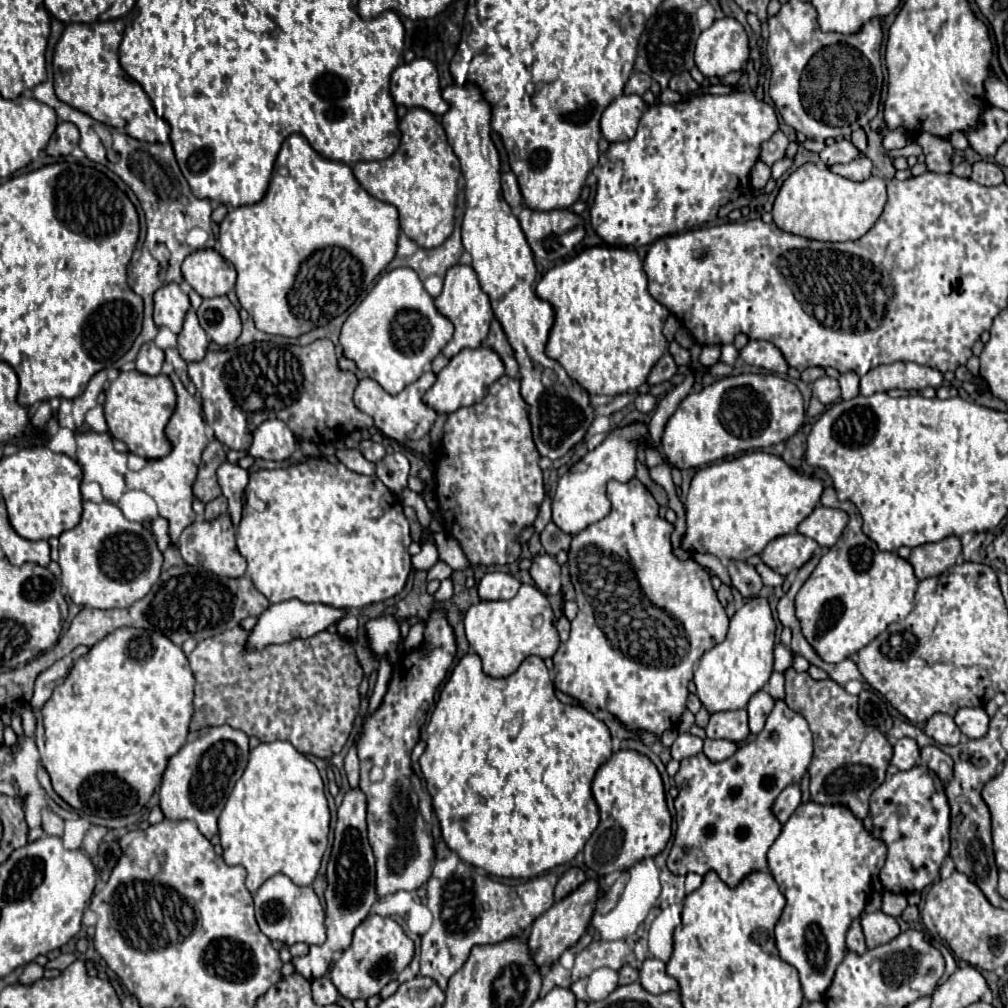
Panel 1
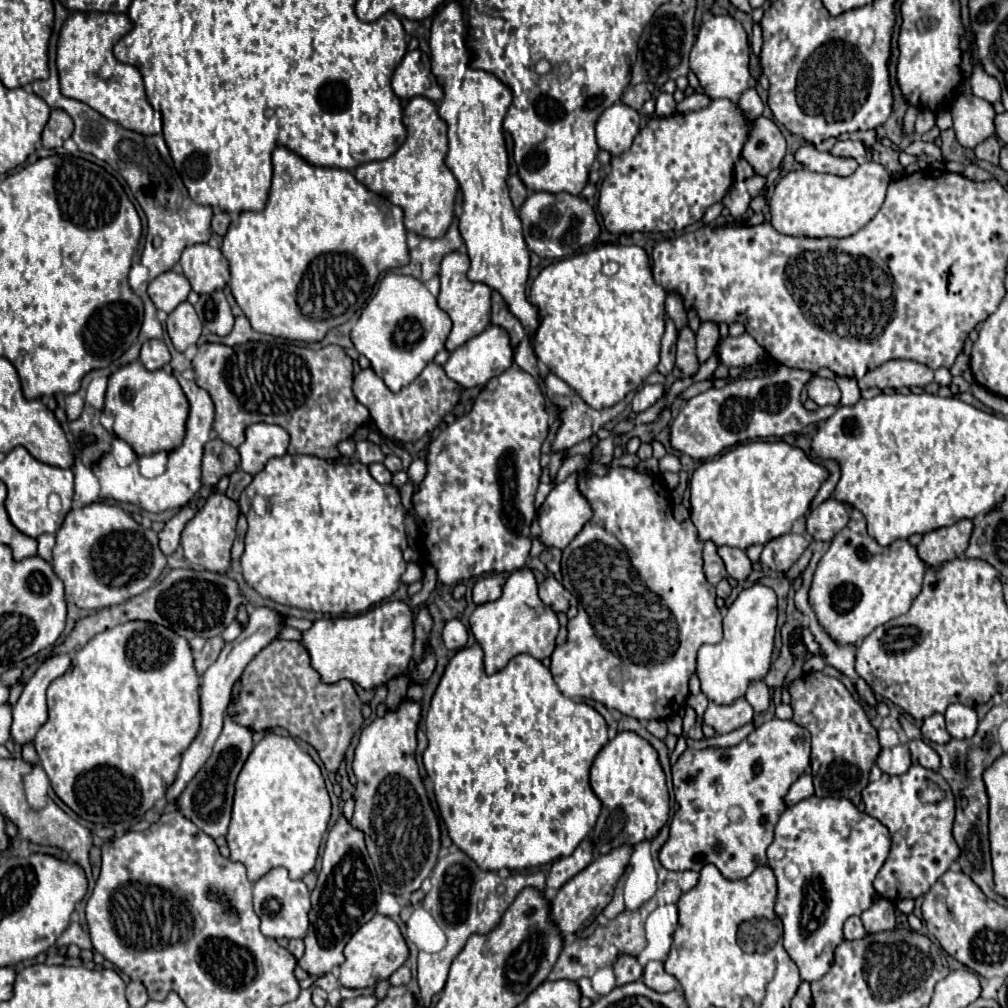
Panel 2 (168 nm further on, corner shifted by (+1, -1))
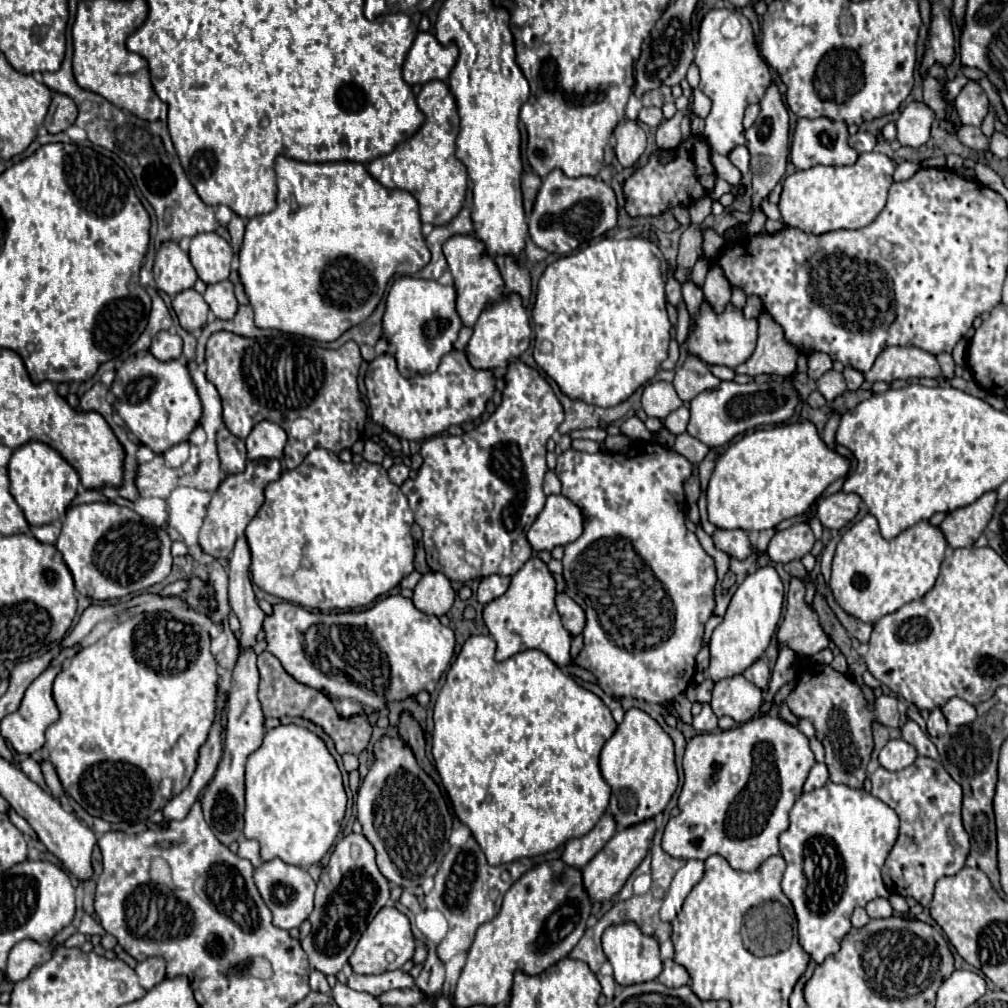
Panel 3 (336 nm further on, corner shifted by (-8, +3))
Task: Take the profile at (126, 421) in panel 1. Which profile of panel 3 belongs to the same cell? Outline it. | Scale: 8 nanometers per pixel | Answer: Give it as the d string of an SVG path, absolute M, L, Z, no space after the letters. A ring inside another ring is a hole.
M147 353L145 357L125 361L117 369L111 393L115 395L115 411L121 415L129 431L153 453L165 453L173 445L187 441L189 433L199 425L201 419L201 401L197 389L187 367L177 359L157 361L151 353Z

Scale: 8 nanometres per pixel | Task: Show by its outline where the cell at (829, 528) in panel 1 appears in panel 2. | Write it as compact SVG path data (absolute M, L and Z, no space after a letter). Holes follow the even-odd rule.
M830 497L808 515L806 533L812 535L816 541L832 541L834 535L846 527L848 519L848 505Z

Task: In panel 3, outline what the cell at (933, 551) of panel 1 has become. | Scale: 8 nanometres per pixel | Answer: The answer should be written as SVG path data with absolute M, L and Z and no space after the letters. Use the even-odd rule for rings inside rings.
M993 491L985 493L973 505L955 509L943 519L939 529L945 535L945 541L949 547L953 549L973 547L973 543L979 539L979 535L991 521L991 515L995 509L995 497L997 495Z

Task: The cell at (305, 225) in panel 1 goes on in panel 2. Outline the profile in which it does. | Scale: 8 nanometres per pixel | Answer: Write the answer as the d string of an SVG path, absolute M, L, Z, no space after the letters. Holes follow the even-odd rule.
M276 147L274 149L274 153L272 153L272 167L274 167L274 175L272 175L272 189L270 189L270 197L268 197L266 209L260 211L260 213L250 213L250 211L248 213L240 213L238 221L234 219L230 223L228 233L224 235L222 253L224 253L224 257L228 261L228 267L230 267L230 289L232 289L232 295L236 299L238 307L244 311L244 315L248 317L252 329L256 329L258 333L266 333L266 335L274 335L274 337L282 337L282 339L290 339L290 341L306 341L306 343L322 341L324 335L330 329L346 323L358 309L364 307L364 303L372 295L372 289L374 289L380 273L408 265L404 213L402 213L402 209L398 205L390 203L386 197L380 197L378 193L372 193L370 189L360 185L360 181L356 181L352 171L310 165L308 161L304 161L298 155L294 155L286 147Z

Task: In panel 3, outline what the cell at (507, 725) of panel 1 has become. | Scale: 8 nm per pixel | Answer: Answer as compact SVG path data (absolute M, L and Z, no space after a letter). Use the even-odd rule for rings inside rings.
M475 635L465 641L463 651L457 655L455 663L447 671L447 681L445 681L443 689L439 691L439 697L435 703L435 713L433 713L435 727L432 731L431 753L435 757L435 767L441 775L443 787L447 789L447 793L453 801L455 815L459 817L459 821L463 825L469 827L471 835L483 849L489 865L503 865L503 863L511 863L511 861L517 861L523 857L545 855L557 847L565 845L569 839L583 837L585 833L589 833L589 829L593 829L593 825L605 813L611 797L611 788L605 783L605 779L601 777L601 771L599 771L599 753L601 753L605 741L615 733L617 723L613 721L609 707L597 695L579 687L573 681L573 677L565 675L543 651L537 651L537 649L521 651L503 663L497 663L493 659L493 655L495 655L495 641L489 635Z

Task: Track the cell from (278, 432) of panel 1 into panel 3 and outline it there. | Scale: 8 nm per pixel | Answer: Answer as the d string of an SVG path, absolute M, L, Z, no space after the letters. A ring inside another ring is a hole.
M273 421L257 423L247 437L247 459L283 459L283 449L287 445L287 433Z

